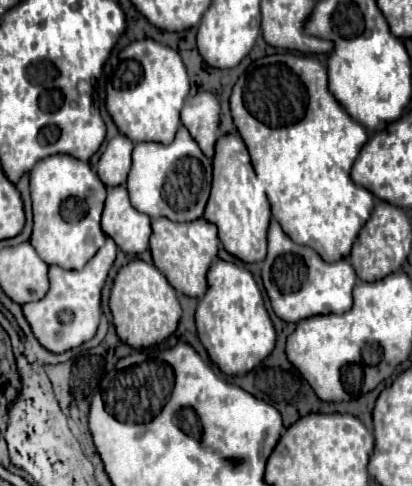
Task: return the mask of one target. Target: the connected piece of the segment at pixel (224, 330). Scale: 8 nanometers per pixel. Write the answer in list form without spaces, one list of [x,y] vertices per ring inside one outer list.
[[[214,260],[208,270],[208,290],[198,302],[196,326],[210,360],[228,376],[246,374],[256,368],[276,342],[276,332],[254,276],[246,268],[224,260]]]

